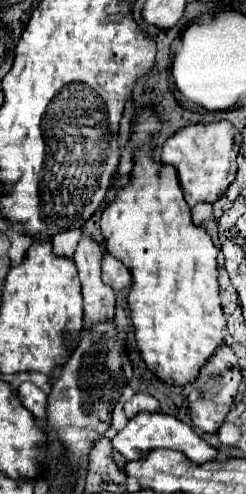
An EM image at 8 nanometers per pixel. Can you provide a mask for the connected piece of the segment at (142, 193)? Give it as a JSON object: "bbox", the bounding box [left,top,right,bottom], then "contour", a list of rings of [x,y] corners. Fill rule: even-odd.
{"bbox":[102,109,226,387],"contour":[[[152,109],[140,113],[138,121],[132,123],[130,143],[136,147],[136,165],[130,177],[130,185],[116,189],[110,203],[102,211],[102,233],[106,237],[104,247],[110,255],[120,259],[132,273],[132,287],[128,293],[130,317],[134,323],[136,345],[146,367],[162,381],[184,387],[198,377],[198,371],[210,355],[224,343],[226,317],[218,295],[218,269],[216,269],[216,247],[210,235],[196,227],[190,219],[190,207],[184,201],[176,169],[162,165],[152,159],[148,139],[160,131],[160,119]]]}

